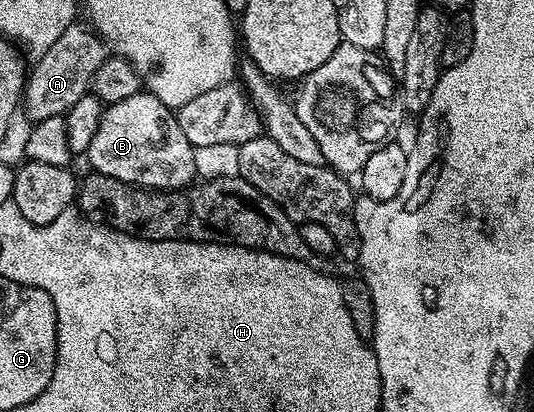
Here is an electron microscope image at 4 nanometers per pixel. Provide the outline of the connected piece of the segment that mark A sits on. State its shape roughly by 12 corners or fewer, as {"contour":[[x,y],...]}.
{"contour":[[74,21],[36,56],[23,88],[29,121],[90,94],[107,43]]}

